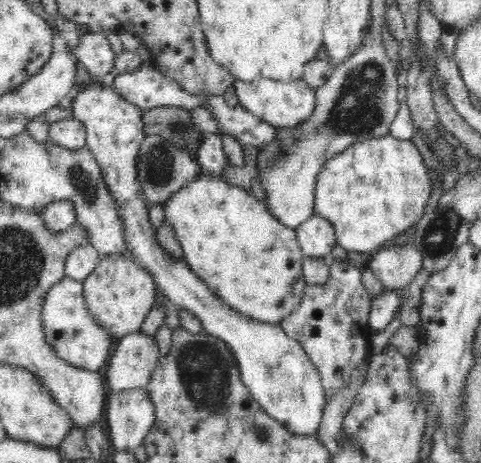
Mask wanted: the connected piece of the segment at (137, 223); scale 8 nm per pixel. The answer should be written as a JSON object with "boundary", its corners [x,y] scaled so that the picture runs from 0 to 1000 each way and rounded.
{"boundary":[[[210,175],[170,186],[152,210],[148,229],[152,253],[177,274],[177,313],[208,354],[216,393],[245,441],[264,542],[312,587],[349,654],[403,678],[428,719],[472,741],[495,784],[505,827],[557,896],[597,920],[611,940],[655,935],[682,866],[667,832],[667,810],[626,741],[595,724],[578,698],[536,695],[482,667],[393,579],[380,551],[362,559],[331,531],[287,391],[285,339],[306,294],[297,281],[297,238],[258,216],[233,186]]]}

